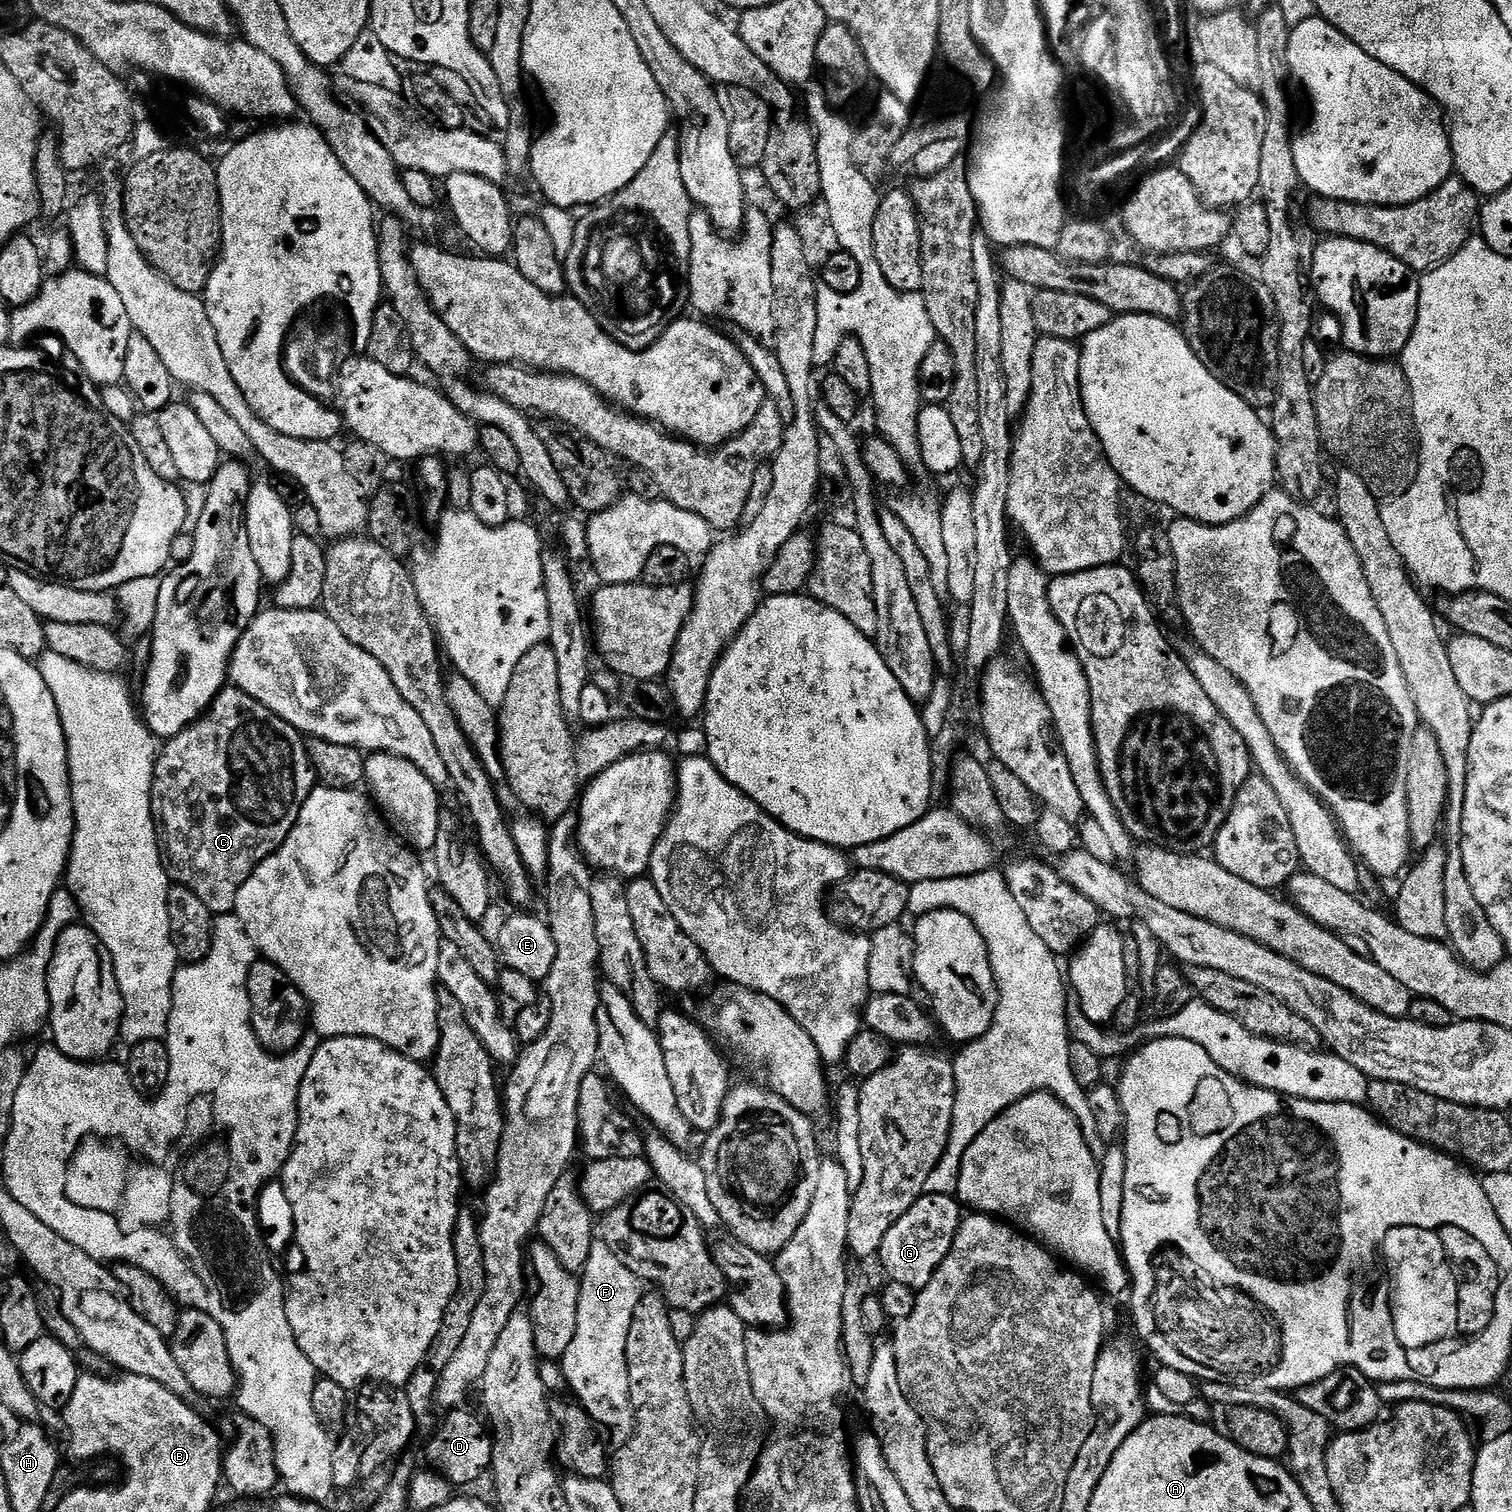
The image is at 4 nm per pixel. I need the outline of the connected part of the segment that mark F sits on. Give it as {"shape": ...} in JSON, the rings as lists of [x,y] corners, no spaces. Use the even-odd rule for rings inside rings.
{"shape":[[[596,1242],[590,1250],[590,1258],[586,1258],[579,1282],[578,1330],[574,1330],[574,1342],[570,1342],[570,1350],[566,1350],[559,1364],[565,1372],[571,1395],[600,1423],[613,1445],[623,1446],[630,1442],[632,1431],[636,1429],[636,1415],[630,1398],[630,1374],[626,1366],[626,1338],[630,1334],[634,1306],[638,1306],[642,1295],[642,1281],[634,1274],[634,1270],[630,1270],[630,1266],[626,1266],[626,1262],[622,1262],[622,1258],[618,1258],[618,1254],[614,1254],[614,1250],[610,1250],[608,1244]]]}

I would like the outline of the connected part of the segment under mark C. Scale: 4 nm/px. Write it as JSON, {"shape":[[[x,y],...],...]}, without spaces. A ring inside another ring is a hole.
{"shape":[[[226,686],[217,694],[214,702],[200,719],[190,726],[186,726],[186,730],[182,730],[182,734],[171,737],[165,744],[168,745],[165,748],[163,745],[156,757],[156,769],[152,783],[152,814],[156,818],[162,855],[166,861],[169,877],[175,883],[194,890],[194,894],[198,894],[198,898],[202,898],[202,902],[206,902],[206,906],[216,916],[235,913],[238,890],[242,890],[242,886],[246,886],[246,882],[254,874],[258,865],[270,854],[277,852],[282,846],[282,842],[286,842],[290,830],[294,830],[294,826],[298,822],[298,814],[302,810],[306,798],[310,798],[313,788],[317,787],[318,777],[308,757],[305,737],[294,726],[290,726],[290,722],[286,722],[282,718],[278,718],[278,714],[266,710],[266,706],[262,706],[262,702],[250,698],[250,694],[246,694],[241,688]]]}

